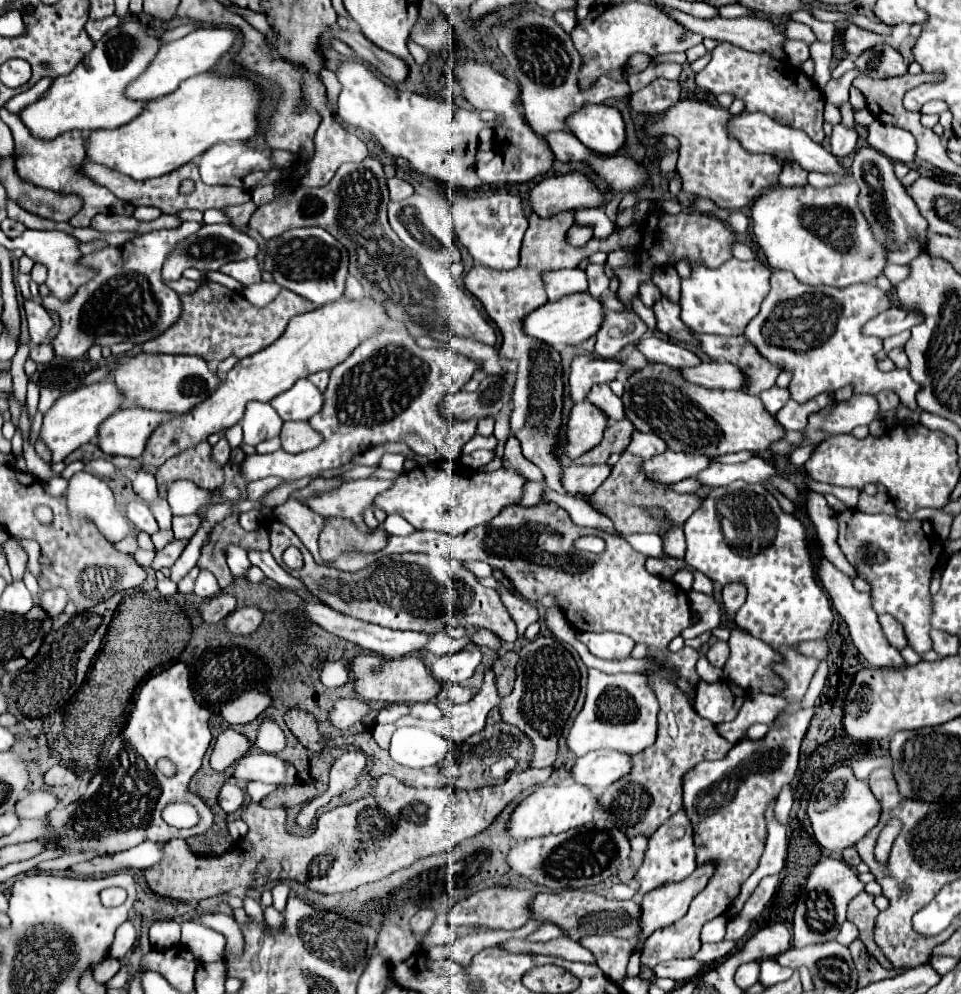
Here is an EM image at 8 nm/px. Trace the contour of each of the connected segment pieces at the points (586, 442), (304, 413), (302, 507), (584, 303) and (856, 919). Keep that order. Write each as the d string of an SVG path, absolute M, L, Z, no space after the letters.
M587 401L575 403L567 423L569 441L563 447L563 451L571 459L577 459L579 455L591 451L603 439L603 431L607 429L607 423L609 423L607 415L599 411L599 407L595 407L593 403L587 403Z
M299 379L289 391L271 399L271 405L285 421L307 421L323 407L323 393L309 379Z
M287 501L283 505L279 505L279 509L273 511L273 515L285 523L291 531L299 535L299 539L303 541L303 545L311 551L311 555L315 557L317 563L321 563L321 555L319 555L319 531L323 527L323 517L317 515L311 507L307 507L303 501Z
M573 293L573 295L561 297L559 301L545 303L537 311L529 313L525 319L525 333L553 347L579 345L599 331L599 327L603 325L603 319L605 319L605 309L601 299L595 299L589 293Z
M861 891L857 897L853 897L853 899L849 901L847 919L859 927L859 939L865 943L867 951L869 951L885 969L891 969L889 959L883 955L883 951L881 951L881 949L877 947L877 943L873 941L873 929L875 929L877 915L879 915L879 909L873 905L873 895L867 895L865 891Z

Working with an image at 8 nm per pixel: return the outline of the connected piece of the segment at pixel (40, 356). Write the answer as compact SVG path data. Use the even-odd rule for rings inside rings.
M41 343L37 347L31 347L29 351L29 359L33 359L35 363L49 363L53 359L53 347L49 343Z

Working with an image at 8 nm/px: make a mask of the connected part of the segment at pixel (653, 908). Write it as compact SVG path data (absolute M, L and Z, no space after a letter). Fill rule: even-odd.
M707 861L701 867L697 867L691 877L677 881L677 883L665 883L659 889L653 889L643 897L643 903L641 903L643 935L639 937L637 951L641 949L643 939L651 935L651 931L669 927L671 923L679 921L687 913L691 899L699 891L703 891L703 887L713 877L713 873L715 873L715 863Z

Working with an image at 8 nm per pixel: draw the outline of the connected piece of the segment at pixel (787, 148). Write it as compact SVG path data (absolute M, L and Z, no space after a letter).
M741 113L735 115L729 123L727 123L727 131L731 133L733 139L739 139L739 143L749 151L749 153L767 153L777 157L779 161L797 161L803 169L807 171L831 171L835 177L843 177L843 169L837 163L837 157L827 153L819 143L811 141L807 133L799 131L799 129L791 129L787 125L777 123L775 119L771 119L769 115L763 113Z

